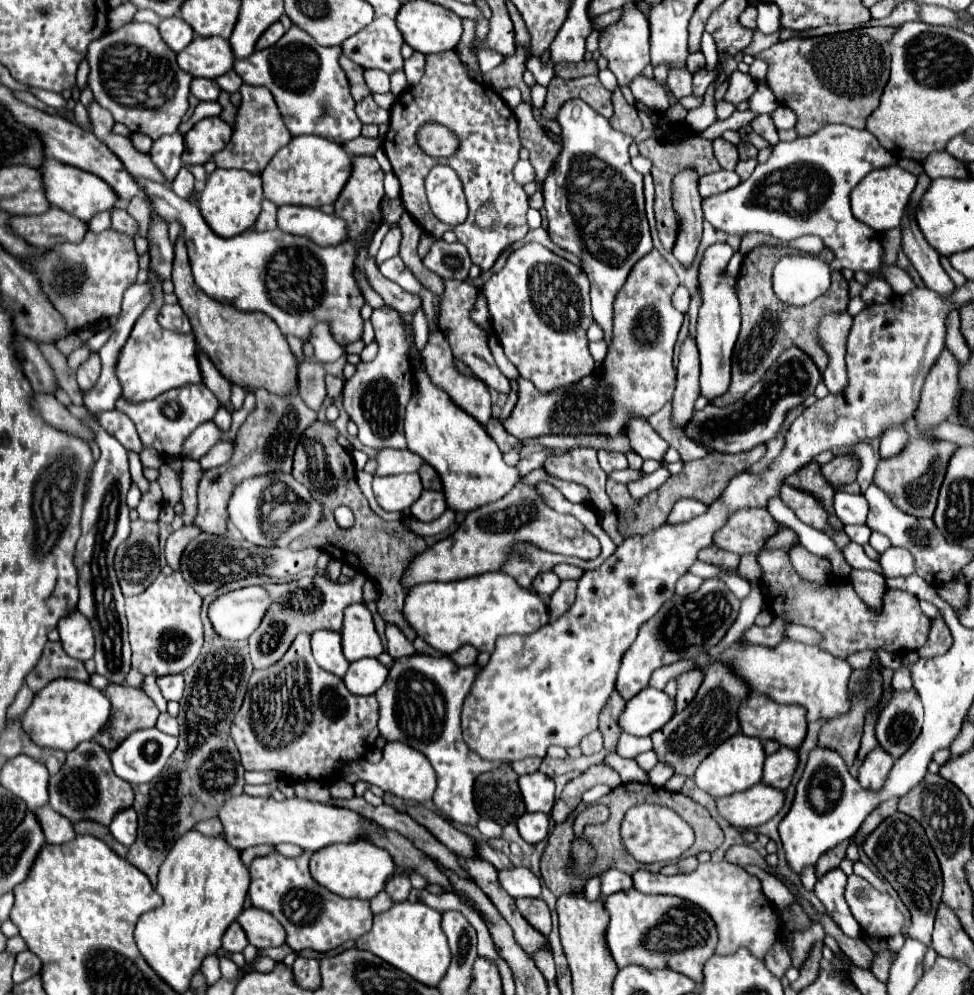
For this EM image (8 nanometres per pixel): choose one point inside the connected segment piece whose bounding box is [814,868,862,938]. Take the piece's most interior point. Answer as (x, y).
(830, 889)

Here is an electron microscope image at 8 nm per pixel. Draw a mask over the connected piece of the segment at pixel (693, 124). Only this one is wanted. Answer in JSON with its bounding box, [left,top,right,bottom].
[686,84,716,132]

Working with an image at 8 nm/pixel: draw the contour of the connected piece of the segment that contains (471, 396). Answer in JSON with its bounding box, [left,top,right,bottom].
[422,332,492,426]

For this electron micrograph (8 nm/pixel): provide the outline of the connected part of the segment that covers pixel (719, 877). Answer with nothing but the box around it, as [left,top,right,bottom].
[632,862,780,958]

